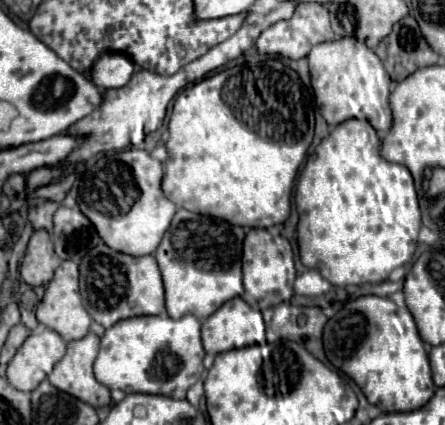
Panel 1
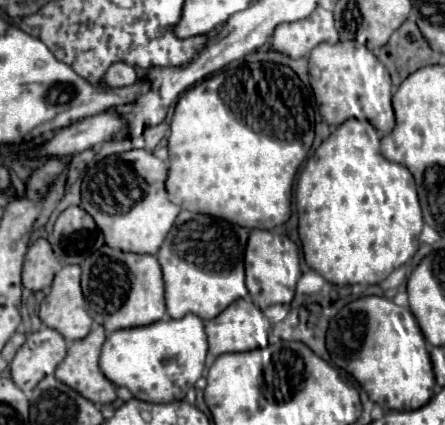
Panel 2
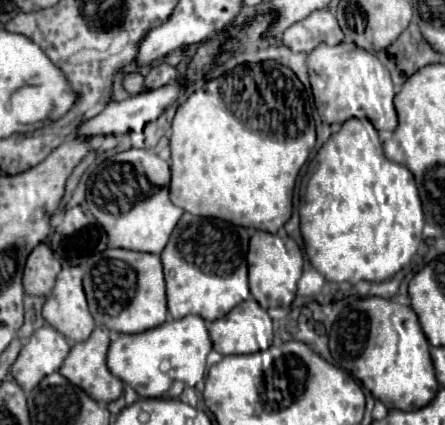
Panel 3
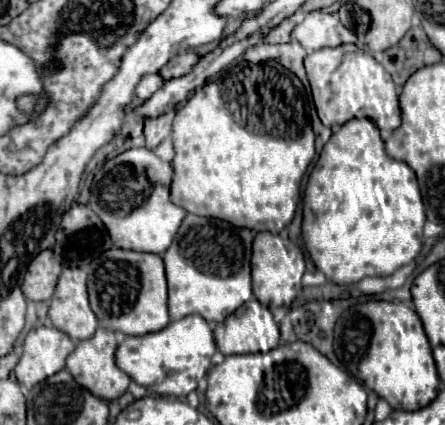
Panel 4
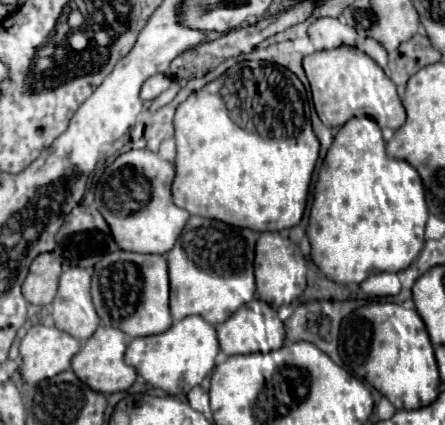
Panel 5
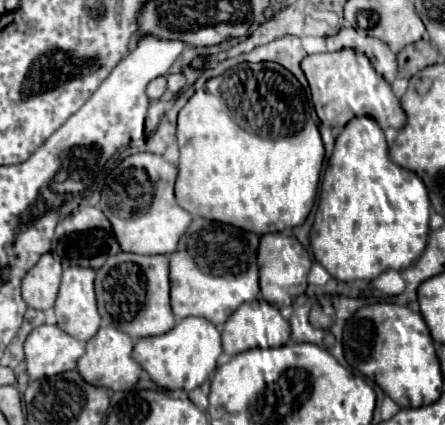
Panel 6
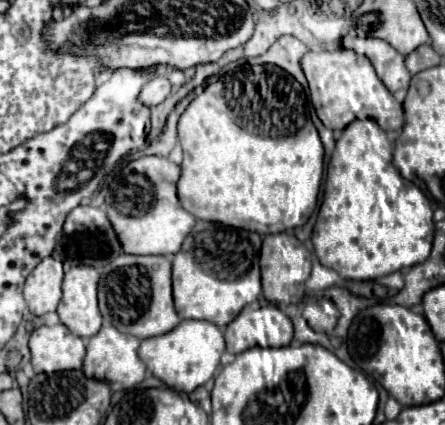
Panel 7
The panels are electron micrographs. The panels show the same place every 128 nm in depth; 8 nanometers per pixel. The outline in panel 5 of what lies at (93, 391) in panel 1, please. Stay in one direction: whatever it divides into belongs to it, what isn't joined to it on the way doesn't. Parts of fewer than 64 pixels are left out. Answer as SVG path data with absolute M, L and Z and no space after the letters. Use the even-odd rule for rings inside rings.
M100 326L80 348L80 352L72 358L72 370L76 376L88 384L92 390L102 392L102 394L112 394L112 392L122 392L128 390L134 380L136 380L136 370L124 362L124 352L128 346L128 338L124 332L118 328L108 328Z

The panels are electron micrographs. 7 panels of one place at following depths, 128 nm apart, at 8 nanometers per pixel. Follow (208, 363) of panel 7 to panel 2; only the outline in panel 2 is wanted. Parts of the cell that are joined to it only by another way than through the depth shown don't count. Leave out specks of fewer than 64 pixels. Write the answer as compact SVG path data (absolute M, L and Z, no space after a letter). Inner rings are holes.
M184 316L180 320L158 320L142 328L128 328L112 332L100 354L100 370L116 386L128 388L134 398L146 402L174 402L182 400L186 392L198 382L204 372L208 342L204 322L198 316Z

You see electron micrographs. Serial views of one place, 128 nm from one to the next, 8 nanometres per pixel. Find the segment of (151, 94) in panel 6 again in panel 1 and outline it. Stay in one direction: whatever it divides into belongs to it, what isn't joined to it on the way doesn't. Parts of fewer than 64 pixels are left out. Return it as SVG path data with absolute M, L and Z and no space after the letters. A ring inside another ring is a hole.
M108 52L92 68L92 80L98 88L122 88L134 74L134 64L124 54Z

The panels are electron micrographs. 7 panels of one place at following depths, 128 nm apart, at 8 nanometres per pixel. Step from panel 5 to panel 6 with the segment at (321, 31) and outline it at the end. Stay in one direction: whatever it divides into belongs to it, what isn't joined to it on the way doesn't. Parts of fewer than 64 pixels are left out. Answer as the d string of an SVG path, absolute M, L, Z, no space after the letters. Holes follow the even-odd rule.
M342 28L336 36L326 38L328 52L336 52L336 50L342 50L342 48L354 48L356 38L358 38L358 32L354 28Z

